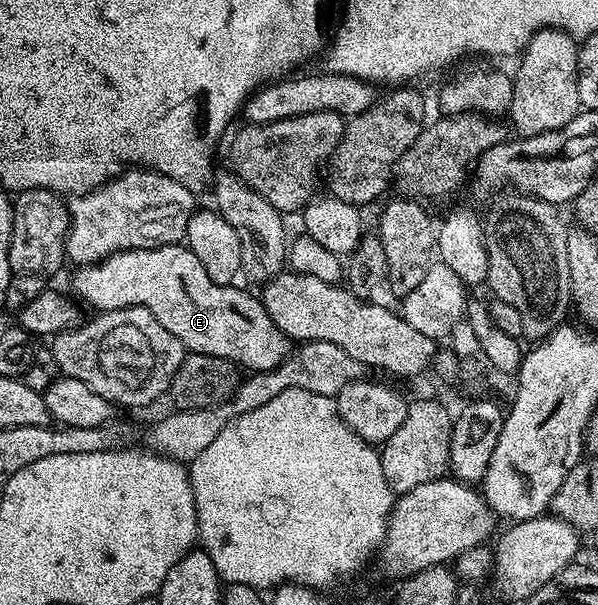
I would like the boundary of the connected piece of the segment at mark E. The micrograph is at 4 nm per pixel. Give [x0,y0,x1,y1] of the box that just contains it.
[71,245,294,372]

